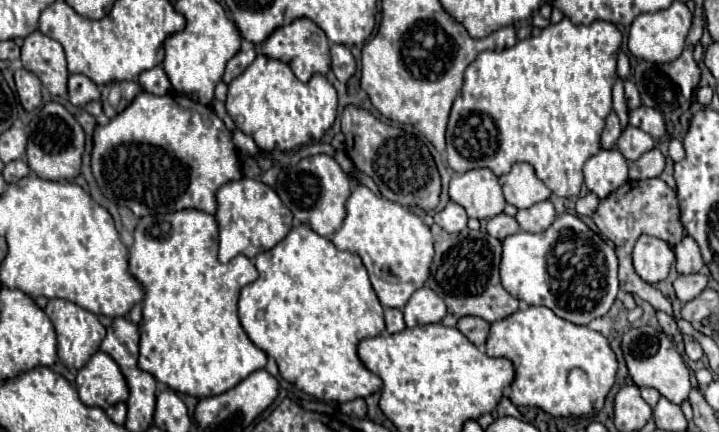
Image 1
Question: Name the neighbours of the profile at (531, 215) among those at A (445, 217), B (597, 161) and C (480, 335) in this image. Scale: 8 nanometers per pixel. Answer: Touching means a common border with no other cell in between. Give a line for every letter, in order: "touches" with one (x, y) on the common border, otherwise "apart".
A: apart
B: apart
C: apart

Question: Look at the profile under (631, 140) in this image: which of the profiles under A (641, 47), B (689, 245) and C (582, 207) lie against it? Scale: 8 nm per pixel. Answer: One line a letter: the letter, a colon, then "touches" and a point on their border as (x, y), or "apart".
A: apart
B: apart
C: apart

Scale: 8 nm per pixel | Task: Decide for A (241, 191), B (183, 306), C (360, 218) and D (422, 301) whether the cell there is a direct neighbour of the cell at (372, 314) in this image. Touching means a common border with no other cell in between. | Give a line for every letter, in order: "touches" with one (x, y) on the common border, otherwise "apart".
A: touches (276, 243)
B: touches (238, 313)
C: touches (363, 265)
D: apart

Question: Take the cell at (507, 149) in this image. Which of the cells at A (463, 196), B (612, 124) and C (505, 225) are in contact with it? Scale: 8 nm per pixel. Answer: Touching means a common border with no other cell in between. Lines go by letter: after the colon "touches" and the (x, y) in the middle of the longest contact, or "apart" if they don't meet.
A: touches (478, 167)
B: touches (602, 130)
C: apart

